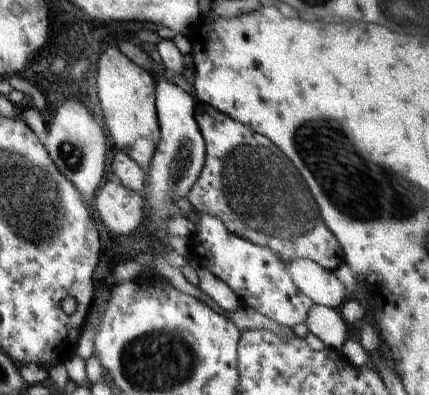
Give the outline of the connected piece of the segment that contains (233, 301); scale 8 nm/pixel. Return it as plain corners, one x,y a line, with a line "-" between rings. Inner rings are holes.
190,262
190,265
197,271
199,288
220,306
221,311
237,312
243,307
231,288
217,276
213,276
207,268
203,268
200,262

